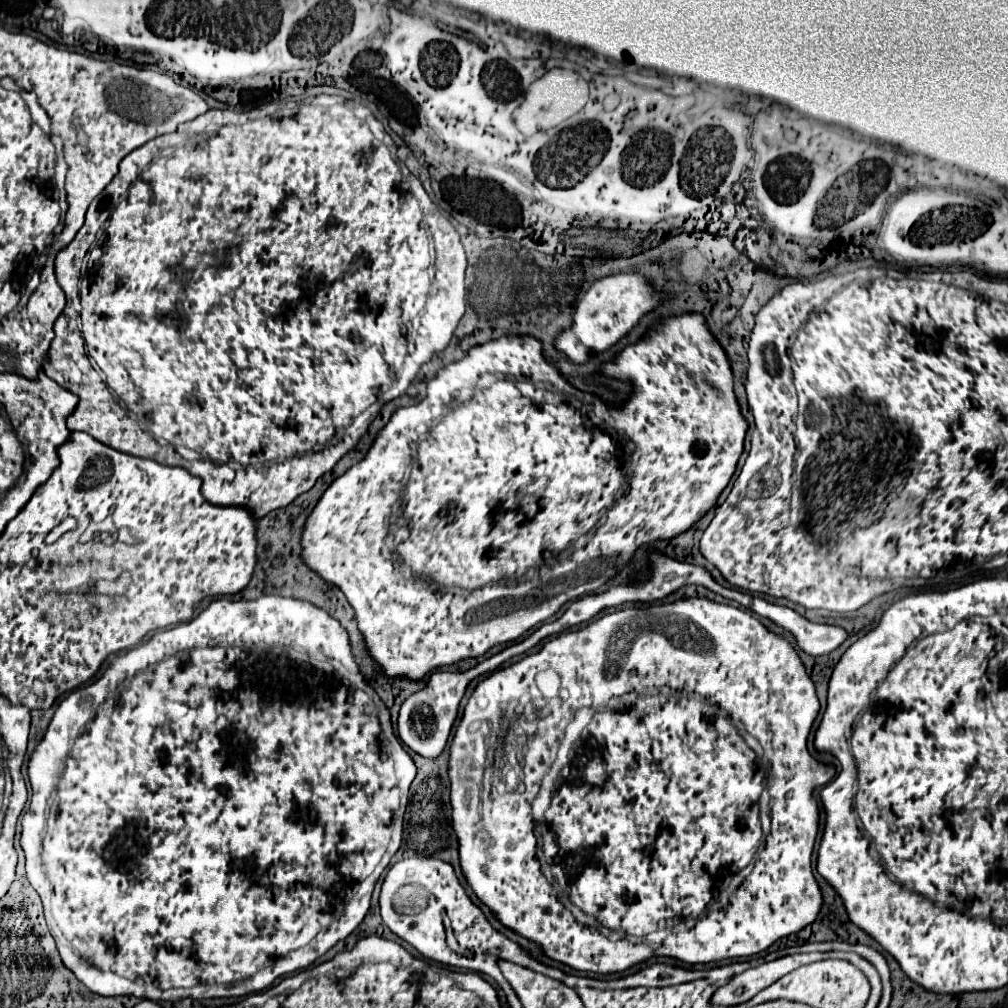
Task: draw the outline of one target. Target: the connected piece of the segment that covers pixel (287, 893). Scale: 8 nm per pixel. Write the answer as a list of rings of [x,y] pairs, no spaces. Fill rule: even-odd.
[[[261,596],[257,600],[239,602],[213,600],[191,622],[157,632],[147,642],[119,656],[97,682],[79,686],[59,702],[43,740],[37,744],[29,760],[29,782],[33,796],[21,820],[21,848],[27,856],[27,876],[41,896],[44,917],[55,938],[61,960],[91,992],[99,996],[133,994],[151,1000],[177,1000],[185,996],[195,1000],[245,996],[267,988],[283,974],[311,966],[319,956],[323,956],[331,946],[347,938],[359,926],[369,910],[373,886],[400,848],[404,813],[409,803],[409,784],[415,778],[415,764],[393,732],[389,709],[375,691],[375,696],[371,696],[361,688],[367,688],[367,684],[351,656],[347,630],[335,618],[327,616],[327,612],[313,606],[311,602],[283,596]],[[269,644],[299,648],[299,652],[275,652]],[[231,732],[235,734],[237,744],[231,744]],[[111,840],[113,852],[107,852],[107,844],[111,844]],[[331,854],[333,870],[329,866],[329,872],[317,872],[317,862],[329,858]]]

